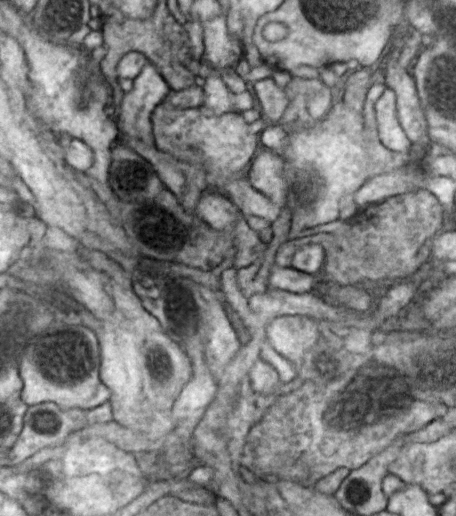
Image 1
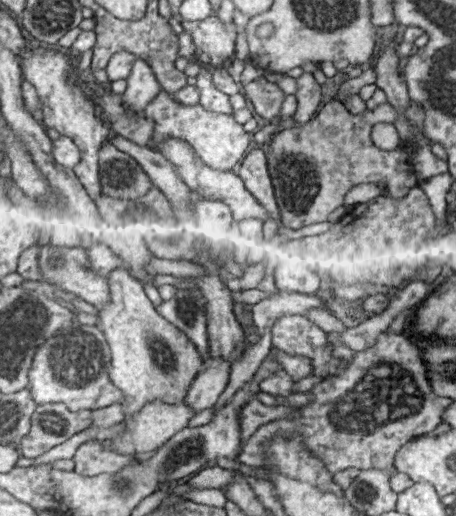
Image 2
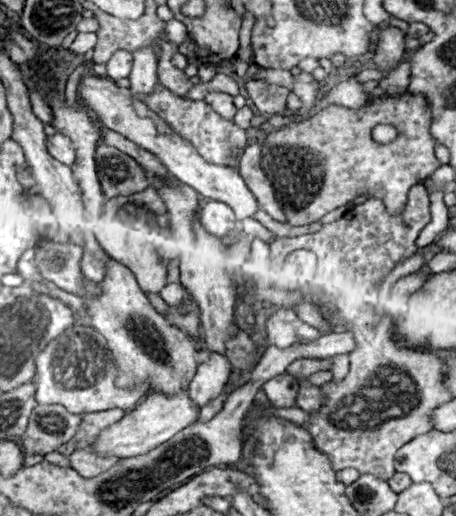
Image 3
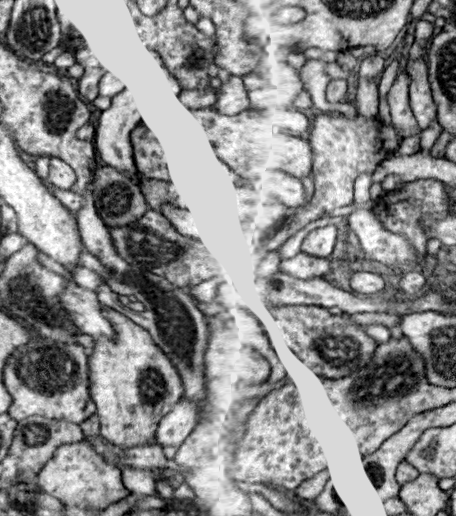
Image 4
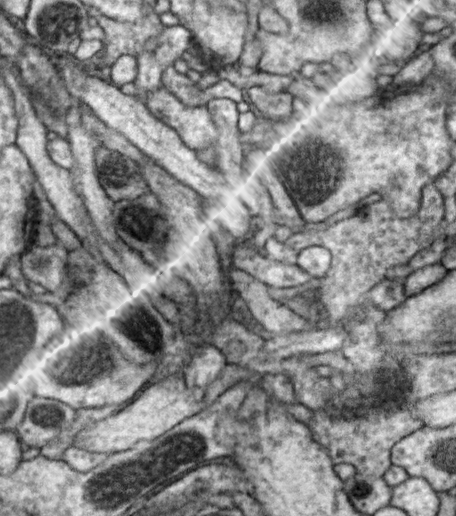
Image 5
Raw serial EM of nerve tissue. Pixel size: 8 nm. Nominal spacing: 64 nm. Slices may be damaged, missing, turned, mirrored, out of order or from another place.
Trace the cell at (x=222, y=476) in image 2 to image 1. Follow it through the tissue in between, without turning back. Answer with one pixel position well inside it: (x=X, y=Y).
(x=201, y=476)

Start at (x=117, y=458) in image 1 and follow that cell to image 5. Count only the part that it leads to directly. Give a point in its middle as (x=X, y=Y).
(x=79, y=460)

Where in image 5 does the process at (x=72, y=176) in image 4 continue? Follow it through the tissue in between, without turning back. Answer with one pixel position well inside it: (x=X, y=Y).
(x=60, y=153)

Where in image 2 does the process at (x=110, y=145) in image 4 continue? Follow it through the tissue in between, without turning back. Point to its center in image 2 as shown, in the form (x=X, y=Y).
(x=142, y=88)

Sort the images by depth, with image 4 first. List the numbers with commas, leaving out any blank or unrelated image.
4, 1, 2, 3, 5

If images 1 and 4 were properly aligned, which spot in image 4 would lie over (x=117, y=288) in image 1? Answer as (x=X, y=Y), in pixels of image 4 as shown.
(x=104, y=303)

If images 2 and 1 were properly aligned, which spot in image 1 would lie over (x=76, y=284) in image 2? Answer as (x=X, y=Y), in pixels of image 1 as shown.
(x=67, y=284)

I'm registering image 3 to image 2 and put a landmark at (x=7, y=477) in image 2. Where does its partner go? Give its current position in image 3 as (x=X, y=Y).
(x=6, y=478)

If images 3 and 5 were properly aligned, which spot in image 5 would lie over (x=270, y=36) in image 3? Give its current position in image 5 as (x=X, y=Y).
(x=273, y=41)

